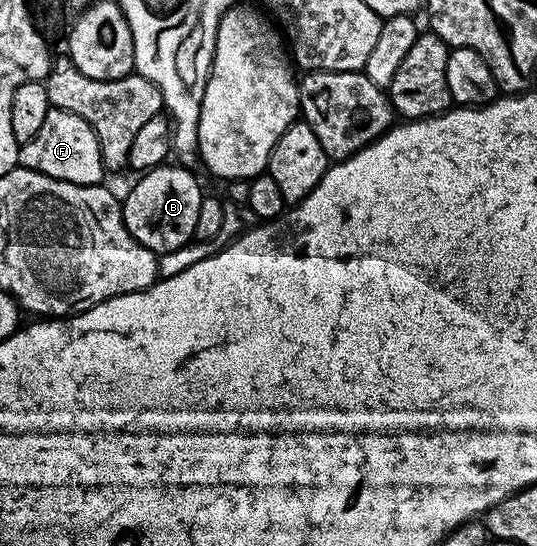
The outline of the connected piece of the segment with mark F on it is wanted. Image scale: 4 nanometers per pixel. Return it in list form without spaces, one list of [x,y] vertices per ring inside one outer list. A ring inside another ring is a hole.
[[[50,109],[44,125],[31,142],[21,143],[18,151],[21,169],[35,170],[44,176],[81,186],[96,186],[103,181],[104,171],[100,156],[100,140],[88,120],[80,120],[76,112]]]

